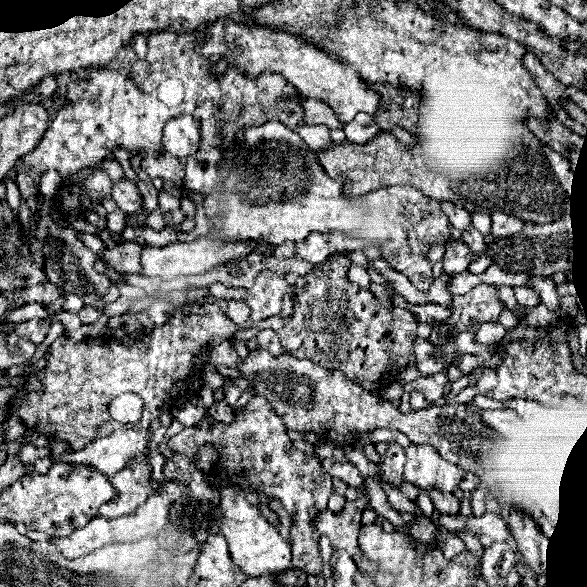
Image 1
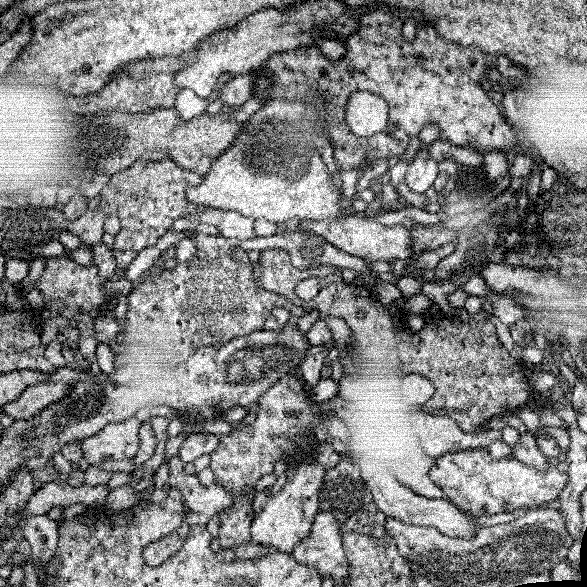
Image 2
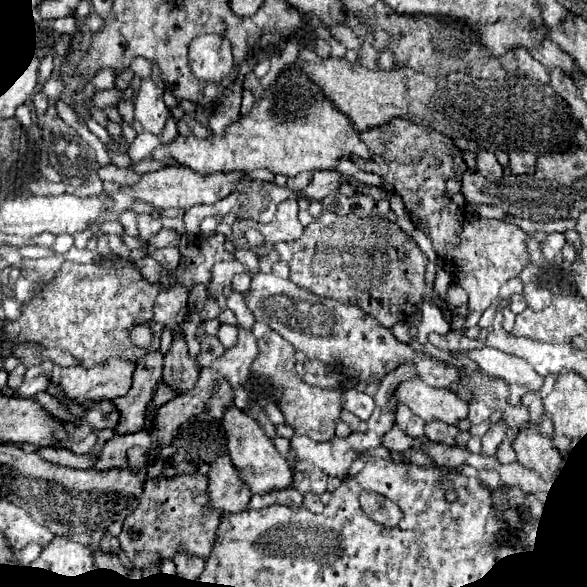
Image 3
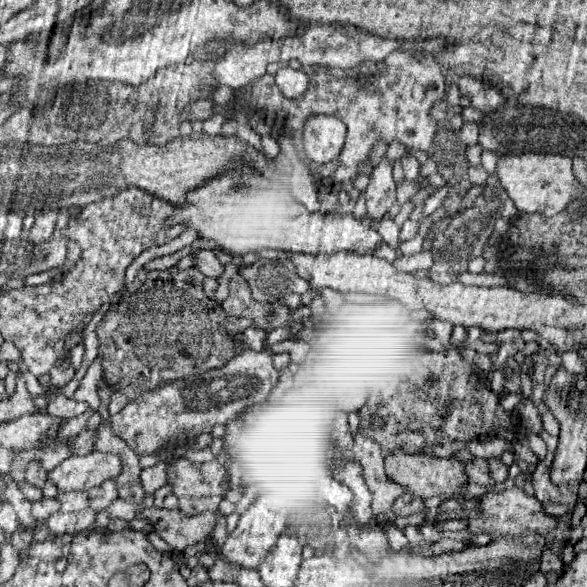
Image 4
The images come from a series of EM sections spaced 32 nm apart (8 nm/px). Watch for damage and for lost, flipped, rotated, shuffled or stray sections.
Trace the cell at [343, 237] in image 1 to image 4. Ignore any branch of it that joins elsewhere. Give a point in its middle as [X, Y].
[206, 261]

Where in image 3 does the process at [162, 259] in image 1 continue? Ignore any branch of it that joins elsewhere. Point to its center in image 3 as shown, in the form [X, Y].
[173, 186]

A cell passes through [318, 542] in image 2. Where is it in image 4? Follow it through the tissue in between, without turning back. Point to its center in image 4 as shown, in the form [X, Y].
[280, 572]

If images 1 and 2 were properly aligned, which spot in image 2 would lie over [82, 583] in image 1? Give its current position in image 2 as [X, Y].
[457, 564]

